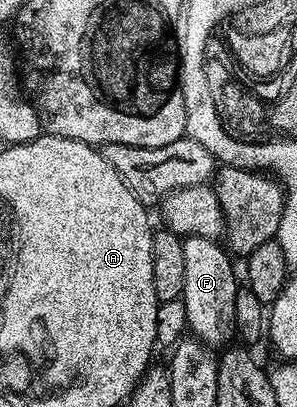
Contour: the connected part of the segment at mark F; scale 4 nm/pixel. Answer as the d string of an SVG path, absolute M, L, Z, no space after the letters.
M186 238L184 241L184 288L181 300L184 312L188 312L186 325L193 337L211 348L218 348L221 342L229 343L229 338L235 337L236 292L240 288L240 278L234 275L227 247L218 245L222 244L212 238Z

